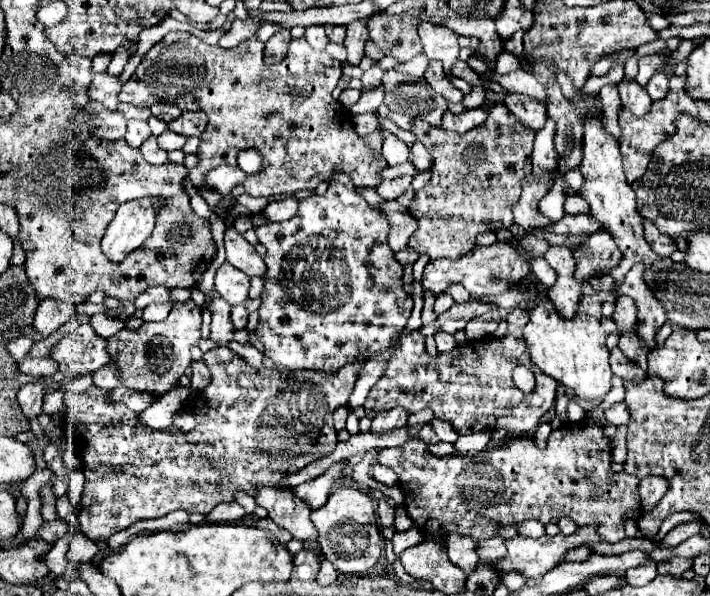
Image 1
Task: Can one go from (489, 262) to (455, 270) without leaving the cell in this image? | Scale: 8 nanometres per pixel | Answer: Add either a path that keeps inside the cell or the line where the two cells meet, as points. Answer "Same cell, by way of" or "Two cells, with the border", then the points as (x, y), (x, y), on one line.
Same cell, by way of (473, 271)

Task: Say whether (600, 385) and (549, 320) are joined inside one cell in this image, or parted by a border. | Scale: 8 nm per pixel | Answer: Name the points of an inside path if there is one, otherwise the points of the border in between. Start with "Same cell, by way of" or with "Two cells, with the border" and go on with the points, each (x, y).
Same cell, by way of (579, 352)

